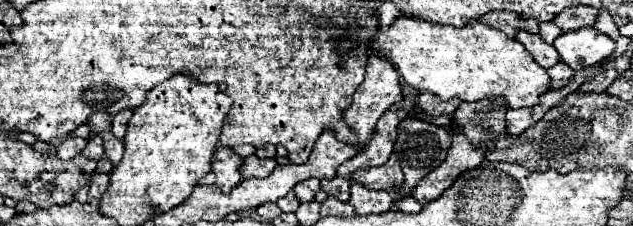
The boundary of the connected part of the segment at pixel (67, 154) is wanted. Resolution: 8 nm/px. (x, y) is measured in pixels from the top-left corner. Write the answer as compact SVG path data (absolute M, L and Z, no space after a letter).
M67 138L57 146L57 156L61 160L73 160L75 156L81 154L81 150L85 148L87 140L85 138Z

